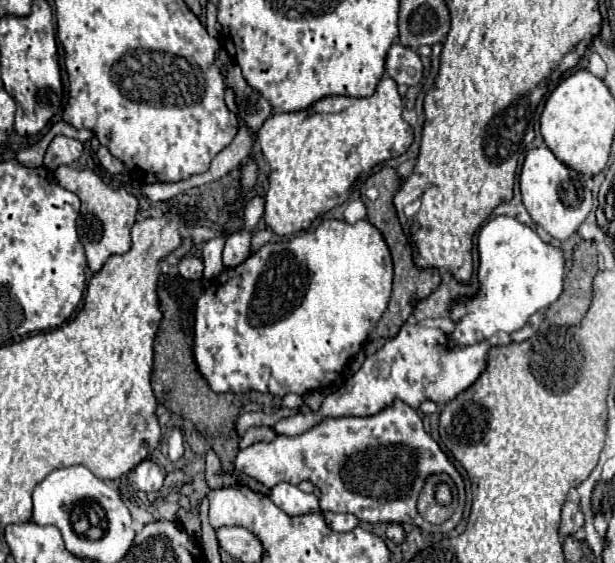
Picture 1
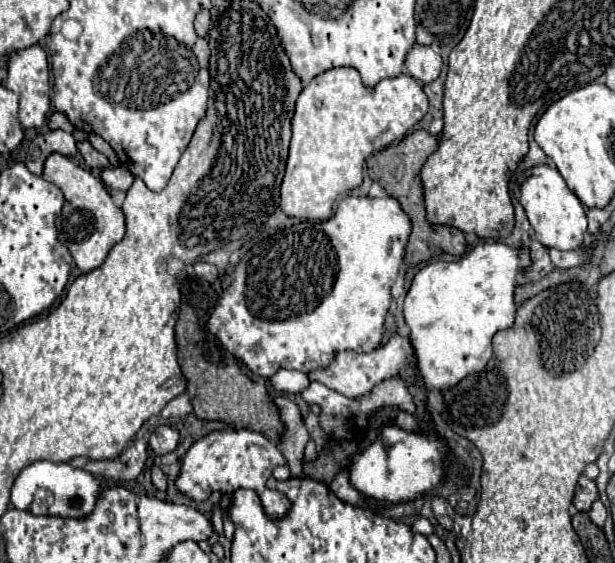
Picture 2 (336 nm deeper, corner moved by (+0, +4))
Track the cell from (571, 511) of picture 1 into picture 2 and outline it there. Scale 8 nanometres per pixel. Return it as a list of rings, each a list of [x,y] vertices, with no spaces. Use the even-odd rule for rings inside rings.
[[[585,476],[579,478],[577,488],[575,488],[575,498],[573,498],[573,506],[579,512],[589,512],[591,504],[597,500],[597,486],[593,480],[587,480]]]

